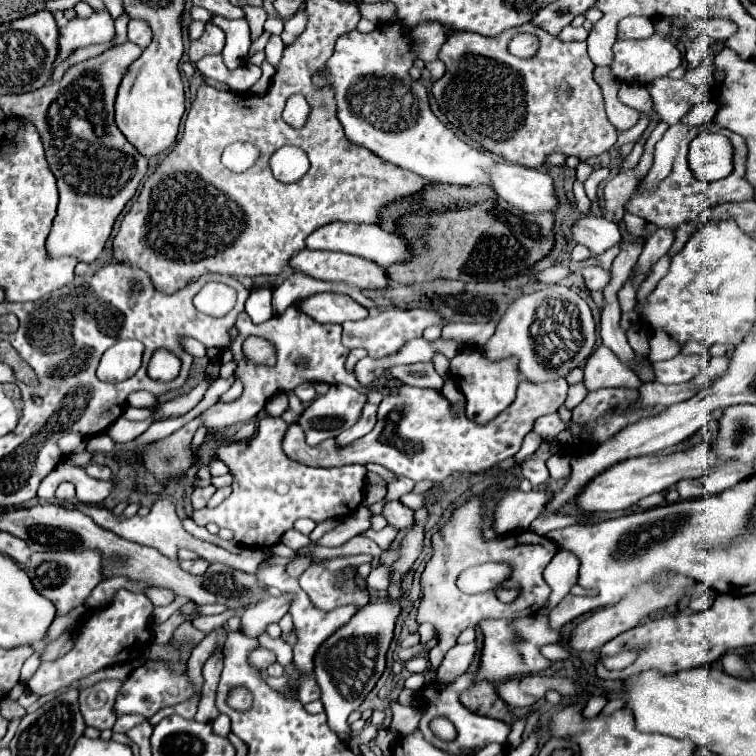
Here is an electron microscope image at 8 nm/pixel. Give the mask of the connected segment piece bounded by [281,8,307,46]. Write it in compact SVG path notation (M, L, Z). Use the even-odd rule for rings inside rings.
M301 8L301 10L295 12L291 18L285 20L285 30L281 32L283 44L285 44L285 46L293 44L293 42L299 38L299 34L305 30L305 26L307 26L307 14L305 14L305 10Z

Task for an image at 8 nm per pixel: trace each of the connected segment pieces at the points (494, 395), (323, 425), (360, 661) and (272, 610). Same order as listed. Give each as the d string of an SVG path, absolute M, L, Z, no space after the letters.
M461 350L453 360L449 368L451 380L461 386L461 392L465 396L465 414L469 420L477 424L485 424L493 420L499 412L503 412L515 398L515 390L519 384L517 378L517 362L513 358L507 358L505 362L485 362L477 350Z
M337 384L331 386L325 396L317 396L311 404L307 404L307 408L299 416L299 424L305 430L307 444L309 446L317 446L323 440L337 438L343 430L351 428L359 420L365 404L367 404L367 396L365 394L361 394L361 392L357 392L357 390L349 388L349 386L337 386Z
M385 600L367 604L349 620L349 624L345 624L345 628L337 630L337 634L333 634L333 638L329 638L325 646L321 646L321 650L317 652L315 678L323 690L321 700L325 704L329 726L337 734L351 736L351 728L347 726L349 714L363 704L365 696L373 690L373 686L385 672L387 650L393 640L393 630L399 614L401 606L397 602Z
M281 594L279 598L269 598L267 602L259 602L253 608L247 608L241 616L239 632L247 638L259 638L269 624L279 622L291 606L291 596Z

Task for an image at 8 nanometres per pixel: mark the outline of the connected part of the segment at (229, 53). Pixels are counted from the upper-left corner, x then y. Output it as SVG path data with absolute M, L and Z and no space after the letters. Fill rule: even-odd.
M215 16L211 20L213 24L217 24L221 30L225 30L227 34L227 44L221 52L223 56L223 64L233 70L237 66L241 66L245 62L247 50L251 46L251 38L249 38L249 24L245 18L239 20L225 20L221 16Z

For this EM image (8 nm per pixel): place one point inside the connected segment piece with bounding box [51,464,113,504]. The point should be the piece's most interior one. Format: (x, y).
(91, 491)

